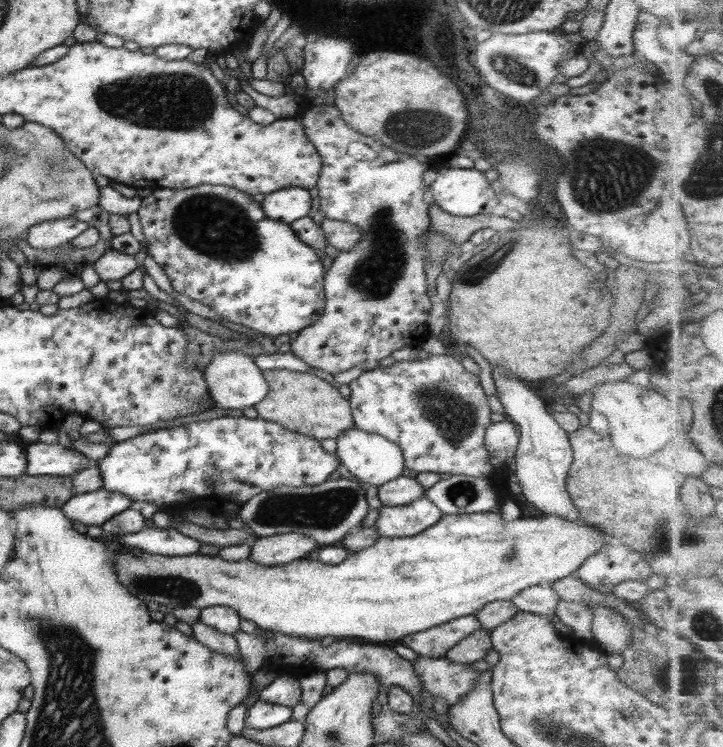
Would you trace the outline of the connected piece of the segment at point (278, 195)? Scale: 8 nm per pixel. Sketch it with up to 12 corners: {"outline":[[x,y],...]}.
{"outline":[[308,189],[266,194],[267,218],[289,225],[308,215]]}

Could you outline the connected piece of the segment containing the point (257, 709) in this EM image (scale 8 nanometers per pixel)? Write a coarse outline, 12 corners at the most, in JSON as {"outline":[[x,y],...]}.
{"outline":[[255,701],[245,728],[269,730],[288,722],[292,708]]}

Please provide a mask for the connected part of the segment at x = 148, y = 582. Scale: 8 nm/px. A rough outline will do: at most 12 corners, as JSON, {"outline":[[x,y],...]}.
{"outline":[[494,510],[336,565],[115,550],[124,589],[261,630],[444,658],[574,574],[597,527]]}

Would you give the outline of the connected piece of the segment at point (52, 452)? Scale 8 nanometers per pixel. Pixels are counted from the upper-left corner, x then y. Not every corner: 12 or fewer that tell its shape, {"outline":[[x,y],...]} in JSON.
{"outline":[[59,443],[24,448],[25,475],[73,475],[89,466]]}

